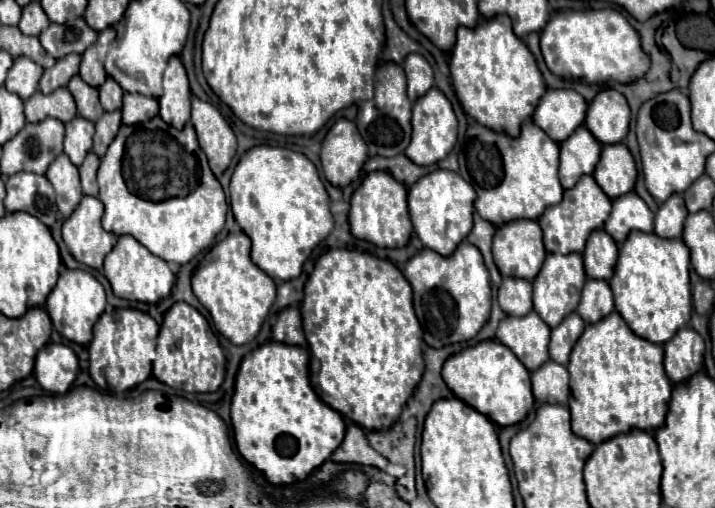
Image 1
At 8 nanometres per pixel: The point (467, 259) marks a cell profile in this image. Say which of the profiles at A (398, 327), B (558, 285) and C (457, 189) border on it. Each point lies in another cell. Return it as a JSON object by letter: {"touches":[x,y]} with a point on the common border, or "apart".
{"A":{"touches":[413,307]},"B":"apart","C":{"touches":[445,256]}}

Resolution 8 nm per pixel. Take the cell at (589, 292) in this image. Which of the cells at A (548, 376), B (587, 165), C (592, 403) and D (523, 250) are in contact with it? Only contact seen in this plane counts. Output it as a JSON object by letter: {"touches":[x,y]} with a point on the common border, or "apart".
{"A":"apart","B":"apart","C":{"touches":[601,319]},"D":"apart"}

